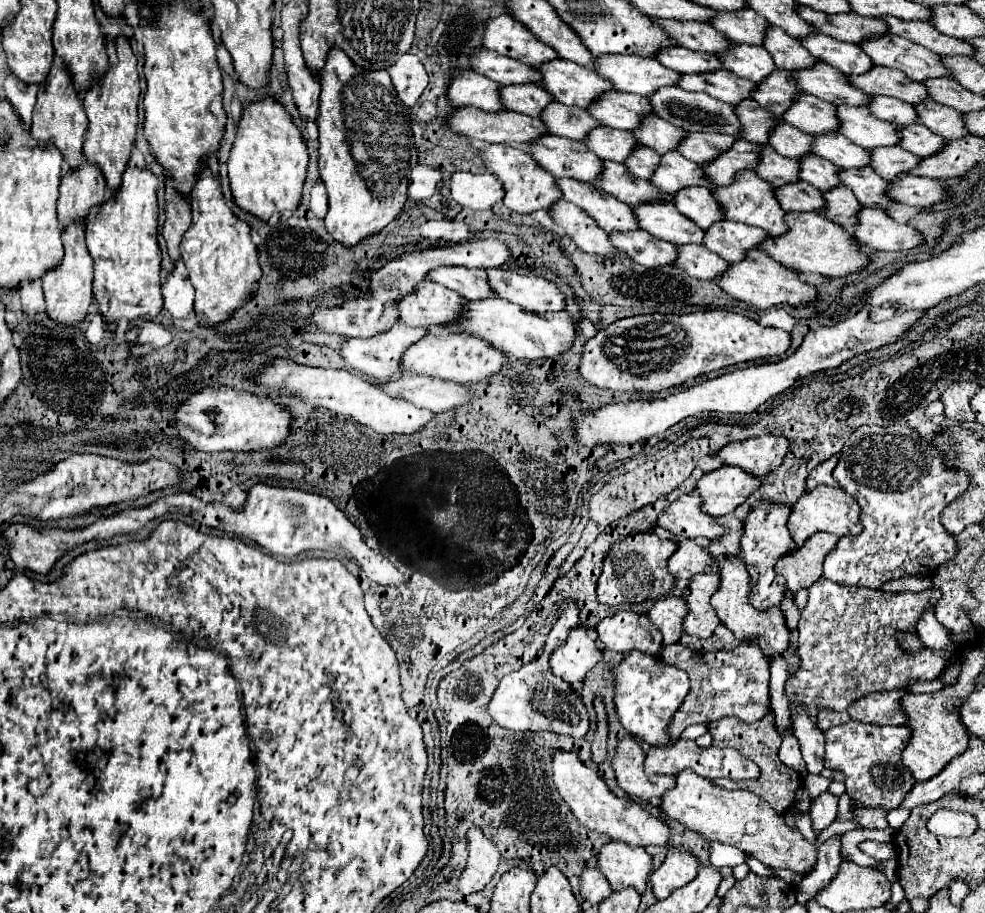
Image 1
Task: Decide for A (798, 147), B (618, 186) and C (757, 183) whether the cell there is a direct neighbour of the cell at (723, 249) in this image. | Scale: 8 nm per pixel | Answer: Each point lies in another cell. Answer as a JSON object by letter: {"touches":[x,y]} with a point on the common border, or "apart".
{"A":"apart","B":"apart","C":{"touches":[749,225]}}

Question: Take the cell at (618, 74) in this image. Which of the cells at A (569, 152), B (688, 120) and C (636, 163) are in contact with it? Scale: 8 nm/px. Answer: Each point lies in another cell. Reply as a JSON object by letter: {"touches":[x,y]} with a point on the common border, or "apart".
{"A":"apart","B":{"touches":[663,87]},"C":"apart"}

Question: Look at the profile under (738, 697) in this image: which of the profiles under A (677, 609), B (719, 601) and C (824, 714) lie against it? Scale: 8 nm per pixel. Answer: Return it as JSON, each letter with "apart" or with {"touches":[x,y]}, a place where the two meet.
{"A":{"touches":[671,643]},"B":{"touches":[762,653]},"C":"apart"}

